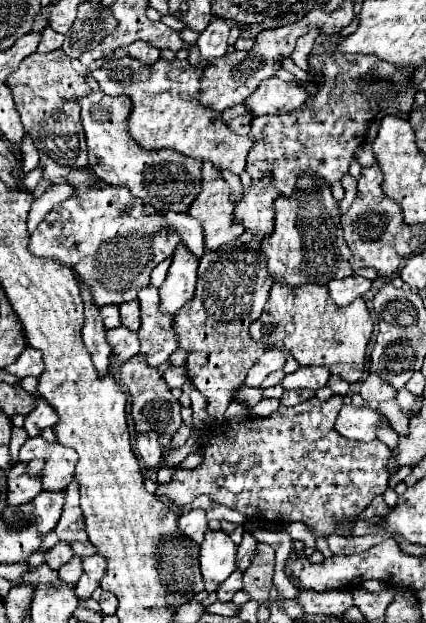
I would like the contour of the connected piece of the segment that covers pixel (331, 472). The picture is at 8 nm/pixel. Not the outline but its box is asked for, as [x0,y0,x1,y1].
[159,395,389,537]

